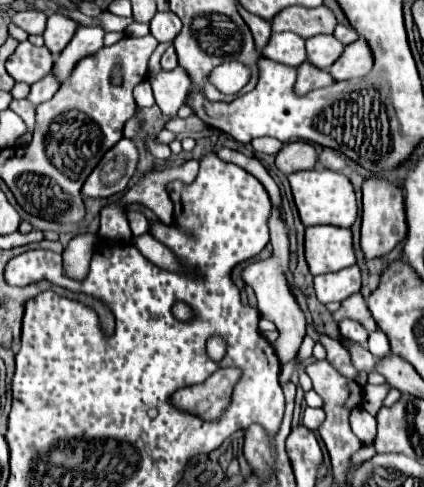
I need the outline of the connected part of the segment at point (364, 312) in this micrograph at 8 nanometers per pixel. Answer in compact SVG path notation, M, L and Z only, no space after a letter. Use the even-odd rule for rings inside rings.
M353 294L353 296L349 296L347 300L343 300L341 302L341 308L333 314L333 320L335 322L341 322L343 318L349 318L349 320L355 320L355 322L359 322L365 330L377 330L377 324L375 324L375 320L371 318L371 314L369 314L369 308L367 308L367 304L365 304L365 298L361 296L361 294Z

